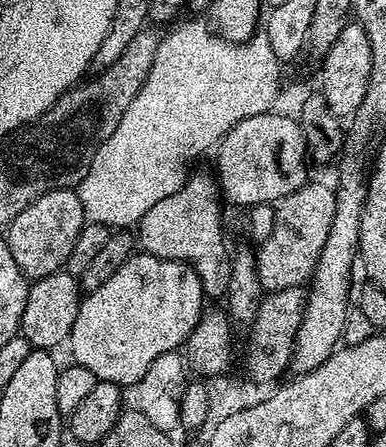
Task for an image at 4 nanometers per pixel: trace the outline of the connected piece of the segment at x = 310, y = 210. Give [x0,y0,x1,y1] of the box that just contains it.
[255,181,335,293]

